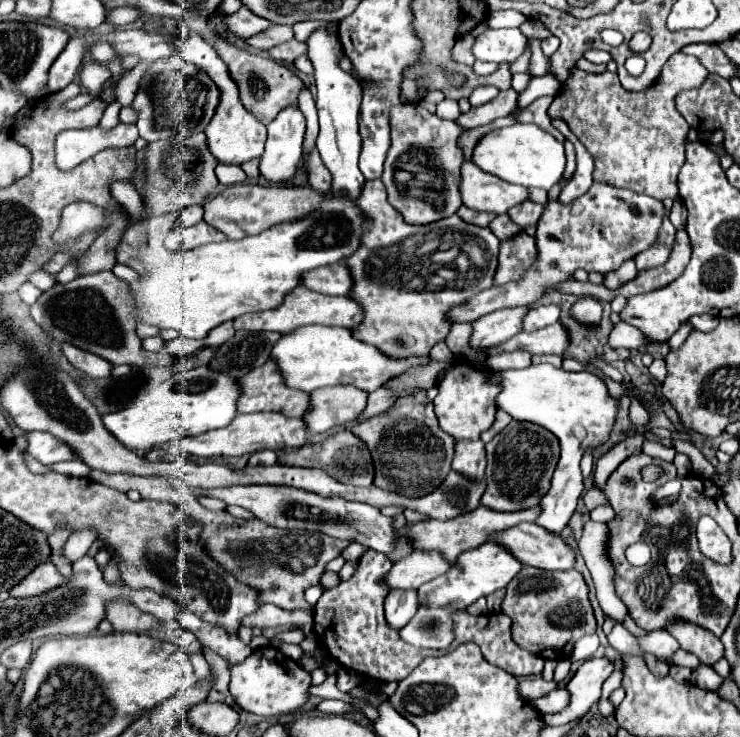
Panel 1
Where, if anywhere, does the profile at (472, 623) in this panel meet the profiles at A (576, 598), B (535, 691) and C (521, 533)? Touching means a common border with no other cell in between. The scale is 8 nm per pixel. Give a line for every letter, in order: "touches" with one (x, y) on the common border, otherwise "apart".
A: touches (515, 641)
B: touches (529, 677)
C: apart

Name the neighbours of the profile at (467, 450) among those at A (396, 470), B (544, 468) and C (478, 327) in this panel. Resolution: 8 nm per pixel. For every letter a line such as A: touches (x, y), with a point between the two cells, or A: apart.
A: touches (452, 455)
B: touches (486, 460)
C: apart

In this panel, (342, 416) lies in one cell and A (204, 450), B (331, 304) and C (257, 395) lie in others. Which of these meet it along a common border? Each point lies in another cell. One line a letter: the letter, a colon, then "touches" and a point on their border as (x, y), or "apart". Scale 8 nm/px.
A: touches (305, 424)
B: apart
C: touches (307, 406)

